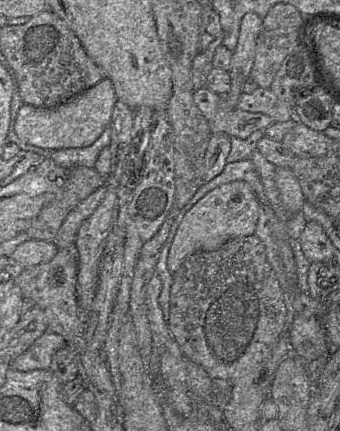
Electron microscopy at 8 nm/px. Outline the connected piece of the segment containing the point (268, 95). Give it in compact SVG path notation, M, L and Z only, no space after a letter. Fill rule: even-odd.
M258 87L251 93L242 93L237 107L247 112L263 113L274 122L286 122L294 116L294 107L281 100L270 88Z

